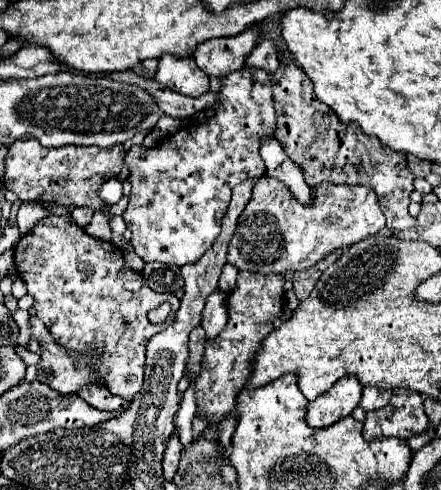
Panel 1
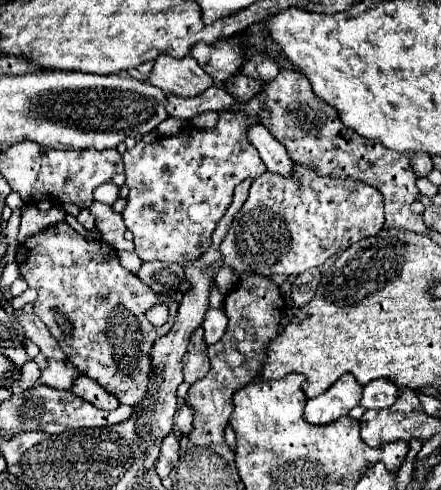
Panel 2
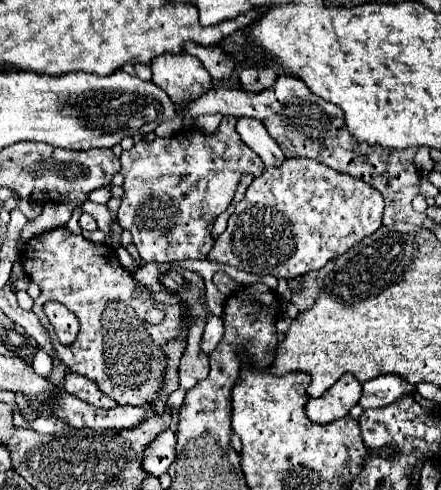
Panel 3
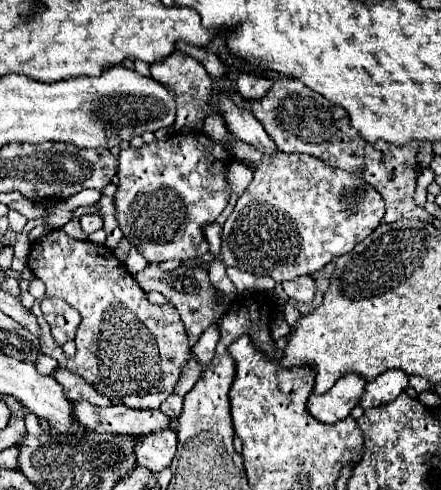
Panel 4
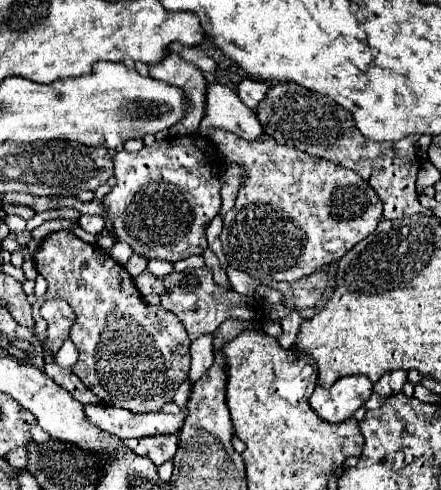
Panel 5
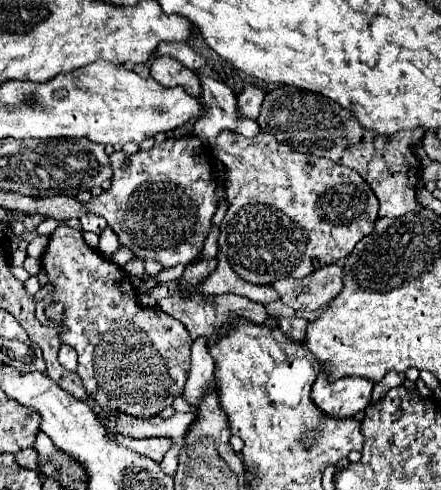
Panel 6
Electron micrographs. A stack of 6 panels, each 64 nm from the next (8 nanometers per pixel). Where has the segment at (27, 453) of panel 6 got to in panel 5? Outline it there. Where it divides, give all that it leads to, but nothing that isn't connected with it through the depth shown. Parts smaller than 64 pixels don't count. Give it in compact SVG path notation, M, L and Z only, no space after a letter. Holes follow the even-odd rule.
M14 448L4 456L12 466L16 468L24 468L26 466L26 450L24 448Z

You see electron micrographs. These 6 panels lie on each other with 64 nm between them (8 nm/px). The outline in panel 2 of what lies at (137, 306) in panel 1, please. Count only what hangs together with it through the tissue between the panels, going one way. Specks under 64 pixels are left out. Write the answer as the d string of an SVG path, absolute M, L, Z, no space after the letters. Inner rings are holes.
M58 222L50 228L44 228L34 236L30 236L26 242L22 242L16 252L16 262L22 278L28 282L30 288L38 292L38 298L34 302L34 314L48 326L50 334L58 340L68 360L84 376L96 380L100 386L104 386L106 392L116 396L120 404L130 404L130 406L138 404L144 398L144 392L148 386L152 344L158 336L164 336L172 328L178 304L166 294L156 294L142 280L138 280L136 274L124 270L118 260L118 252L110 244L102 240L84 238L68 222ZM160 302L170 306L170 320L164 326L152 326L146 320L146 310ZM54 312L60 312L70 322L68 334L64 334L62 326L56 322Z

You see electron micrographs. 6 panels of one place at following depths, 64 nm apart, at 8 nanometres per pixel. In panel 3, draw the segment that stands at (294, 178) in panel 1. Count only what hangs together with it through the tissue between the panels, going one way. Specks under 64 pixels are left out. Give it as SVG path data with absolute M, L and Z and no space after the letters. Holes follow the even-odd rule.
M240 118L236 124L238 134L242 136L242 140L262 158L262 162L266 166L280 166L286 156L280 150L280 146L272 140L272 136L266 132L264 124L260 120L254 118Z

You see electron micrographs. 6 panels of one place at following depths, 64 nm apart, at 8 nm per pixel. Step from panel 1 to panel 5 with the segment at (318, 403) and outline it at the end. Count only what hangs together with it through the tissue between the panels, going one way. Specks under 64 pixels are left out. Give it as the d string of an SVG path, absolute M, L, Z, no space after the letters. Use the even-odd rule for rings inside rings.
M345 376L330 388L316 386L314 394L310 396L310 408L326 422L344 422L364 406L370 394L372 382L368 378Z

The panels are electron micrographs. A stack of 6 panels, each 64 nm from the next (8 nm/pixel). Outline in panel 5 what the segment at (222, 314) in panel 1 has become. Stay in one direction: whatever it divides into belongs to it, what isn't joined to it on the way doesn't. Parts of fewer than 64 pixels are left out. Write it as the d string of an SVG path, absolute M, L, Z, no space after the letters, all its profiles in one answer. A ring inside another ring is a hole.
M204 334L190 346L192 354L192 368L190 368L190 382L198 382L202 374L212 366L214 362L214 348L212 348L212 334Z

